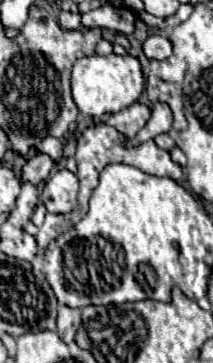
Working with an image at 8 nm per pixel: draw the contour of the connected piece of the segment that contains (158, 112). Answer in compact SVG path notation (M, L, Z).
M156 103L154 109L152 109L150 121L134 137L126 139L126 147L140 145L140 143L144 143L148 139L154 139L160 133L168 133L170 125L172 125L172 113L170 113L168 105L166 103Z

